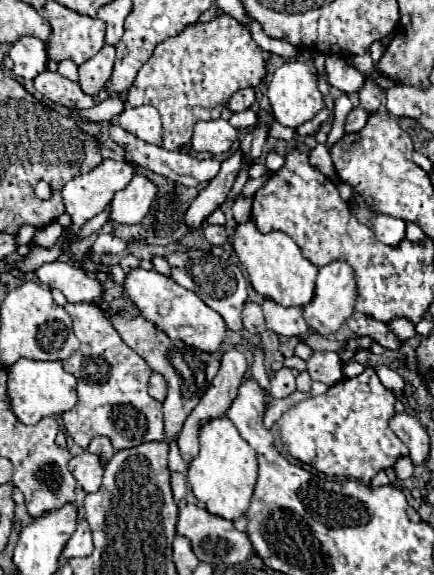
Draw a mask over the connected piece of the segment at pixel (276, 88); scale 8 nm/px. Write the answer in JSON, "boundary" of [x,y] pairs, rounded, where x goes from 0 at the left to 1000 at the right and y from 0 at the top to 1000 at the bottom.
{"boundary":[[[691,104],[659,108],[631,125],[631,136],[618,150],[618,170],[622,170],[631,205],[664,223],[687,223],[691,216],[719,209],[747,188],[747,174],[742,174],[742,163],[733,157],[728,132],[714,122],[714,115],[705,108],[691,108]]]}

